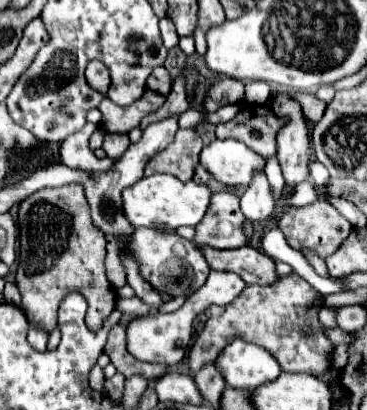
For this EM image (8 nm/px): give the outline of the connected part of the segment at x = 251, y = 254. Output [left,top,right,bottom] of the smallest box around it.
[201,247,279,285]

